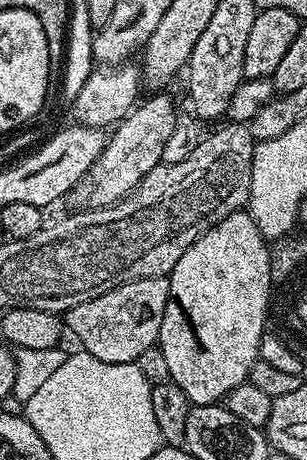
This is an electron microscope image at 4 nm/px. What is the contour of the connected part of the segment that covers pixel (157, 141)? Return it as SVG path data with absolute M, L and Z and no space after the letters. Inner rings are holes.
M155 94L152 100L144 99L136 104L126 118L114 125L110 133L112 136L106 137L103 153L93 162L91 170L67 193L65 200L72 204L72 209L108 208L110 204L116 204L143 181L149 170L163 163L162 154L165 144L172 137L177 108L169 97L159 95L163 94Z

